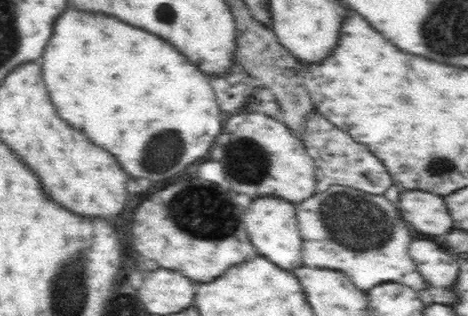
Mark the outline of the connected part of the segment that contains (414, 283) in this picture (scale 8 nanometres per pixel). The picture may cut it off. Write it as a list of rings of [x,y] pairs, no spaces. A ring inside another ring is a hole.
[[[331,184],[325,191],[296,203],[295,210],[304,265],[344,271],[362,291],[371,290],[384,281],[396,281],[418,291],[427,289],[427,283],[408,253],[412,241],[408,225],[396,204],[382,194],[370,195],[348,185]]]

